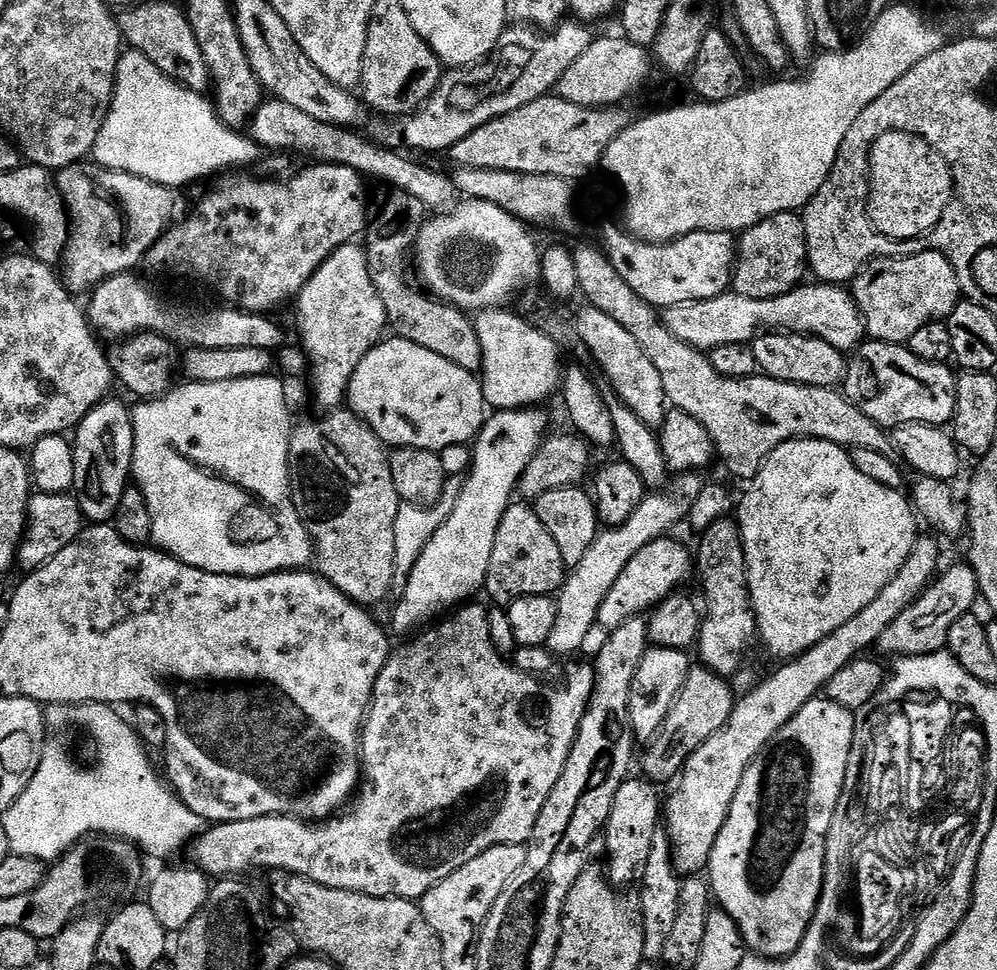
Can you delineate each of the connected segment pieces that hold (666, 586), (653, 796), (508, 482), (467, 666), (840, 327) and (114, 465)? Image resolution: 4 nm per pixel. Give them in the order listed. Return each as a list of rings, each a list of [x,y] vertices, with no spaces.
[[[673,538],[655,540],[650,546],[642,546],[630,562],[626,562],[626,570],[618,574],[618,582],[614,582],[610,594],[598,610],[597,625],[604,630],[611,630],[622,626],[627,620],[636,616],[644,616],[649,610],[661,604],[672,592],[683,589],[684,583],[694,576],[694,556],[687,552],[678,541]]]
[[[629,778],[618,786],[618,794],[614,794],[614,806],[610,810],[610,818],[603,829],[602,837],[608,843],[608,868],[606,875],[613,885],[635,885],[646,870],[646,858],[650,858],[650,846],[654,842],[654,834],[662,824],[661,789],[647,778]]]
[[[535,406],[497,411],[485,419],[471,449],[470,475],[464,480],[462,494],[458,494],[454,514],[438,526],[438,534],[426,542],[422,558],[408,569],[403,581],[404,593],[392,612],[393,633],[415,633],[449,610],[471,601],[475,597],[472,595],[484,588],[502,514],[506,514],[509,504],[513,503],[517,484],[548,432],[548,416],[542,409]]]
[[[468,602],[457,607],[439,622],[413,635],[409,639],[413,640],[409,644],[402,645],[397,652],[395,649],[389,655],[386,666],[382,666],[382,674],[378,674],[378,682],[372,691],[372,702],[368,706],[368,714],[364,717],[364,726],[360,733],[360,758],[366,769],[366,779],[359,793],[360,801],[358,796],[355,803],[347,810],[323,822],[309,822],[300,820],[296,816],[263,816],[225,824],[212,824],[205,827],[192,841],[191,863],[212,878],[236,878],[241,875],[239,872],[248,872],[251,868],[273,868],[273,873],[304,876],[310,882],[330,886],[334,890],[350,890],[374,898],[393,896],[399,900],[419,901],[420,897],[425,896],[434,886],[438,886],[438,882],[450,878],[454,870],[462,870],[466,862],[474,862],[478,854],[503,844],[527,845],[534,834],[534,826],[542,814],[542,806],[546,806],[558,778],[562,778],[566,758],[570,758],[570,750],[580,729],[580,719],[586,714],[594,692],[596,670],[591,663],[572,664],[568,668],[564,688],[559,688],[556,684],[543,684],[540,681],[543,679],[520,671],[515,663],[509,662],[496,651],[494,642],[490,638],[489,609],[476,603]]]
[[[805,283],[792,292],[784,293],[780,297],[766,298],[764,301],[744,298],[729,290],[718,298],[682,302],[678,306],[663,309],[664,329],[674,334],[674,338],[701,350],[731,344],[748,344],[765,330],[799,332],[801,336],[822,339],[841,350],[855,349],[865,339],[866,333],[864,321],[860,318],[860,311],[856,308],[851,291],[834,284],[811,283]]]
[[[109,398],[92,408],[74,429],[74,486],[72,492],[82,510],[85,521],[106,524],[116,519],[118,502],[130,487],[132,455],[134,454],[134,430],[129,405]]]

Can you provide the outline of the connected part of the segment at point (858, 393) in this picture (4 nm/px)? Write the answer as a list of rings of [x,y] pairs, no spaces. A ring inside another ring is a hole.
[[[874,339],[861,343],[851,356],[844,370],[842,391],[866,418],[885,430],[895,430],[900,424],[951,425],[957,373],[951,372],[948,364],[922,362],[903,344],[885,344]]]

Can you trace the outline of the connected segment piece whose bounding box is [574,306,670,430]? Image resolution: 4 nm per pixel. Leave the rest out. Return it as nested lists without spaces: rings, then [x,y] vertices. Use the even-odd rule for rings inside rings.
[[[591,306],[585,307],[580,317],[575,317],[575,324],[582,342],[588,348],[589,357],[601,368],[602,376],[609,380],[625,406],[629,407],[648,427],[656,430],[664,423],[670,405],[662,390],[662,378],[654,367],[654,362],[646,358],[646,350],[638,346],[634,334],[626,330],[626,326],[618,326],[610,314],[602,314],[602,310]]]

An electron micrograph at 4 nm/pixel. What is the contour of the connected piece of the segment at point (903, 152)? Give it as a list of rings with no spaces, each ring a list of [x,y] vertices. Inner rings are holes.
[[[887,132],[868,154],[866,211],[872,228],[886,238],[919,240],[927,237],[952,200],[952,167],[920,136]]]

